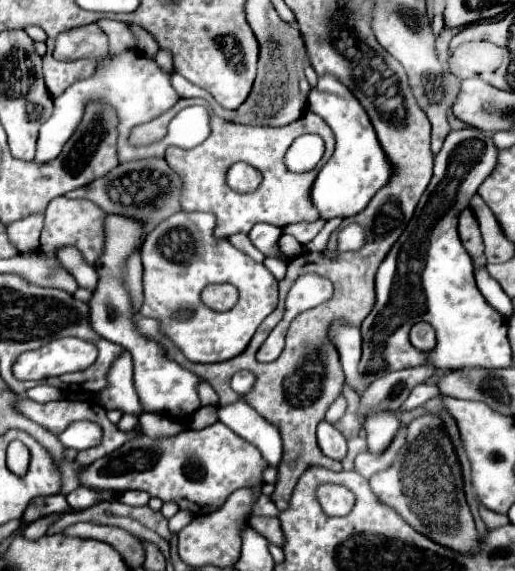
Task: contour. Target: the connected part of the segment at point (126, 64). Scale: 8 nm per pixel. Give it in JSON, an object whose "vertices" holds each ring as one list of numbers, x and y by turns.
{"vertices":[[129,51,119,57,113,57,103,67,99,67,93,77,77,81,61,97,55,99,53,115,41,125,41,131,39,131,35,161,47,163,47,161,53,161,55,157,59,157,67,139,75,133,75,127,79,125,79,121,83,117,83,109,91,99,103,101,103,103,109,103,111,107,115,107,115,111,119,115,119,141,117,141,119,161,125,163,125,161,141,159,141,147,135,147,129,143,131,129,163,115,167,109,171,109,179,101,179,95,175,93,175,89,171,85,171,75,163,73,157,67,157,63,153,59,147,59,141,51]]}

